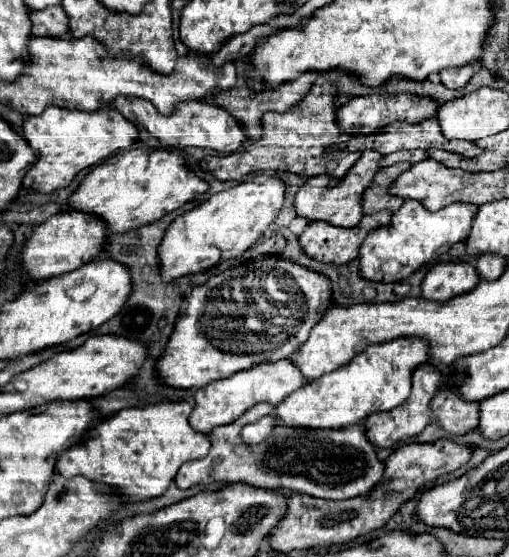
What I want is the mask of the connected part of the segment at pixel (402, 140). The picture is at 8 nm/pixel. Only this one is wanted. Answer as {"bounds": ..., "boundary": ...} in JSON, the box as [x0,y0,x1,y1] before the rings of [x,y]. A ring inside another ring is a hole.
{"bounds":[338,119,482,157],"boundary":[[[426,119],[420,123],[398,123],[398,131],[388,131],[388,133],[376,133],[376,135],[366,135],[366,137],[352,137],[338,145],[346,151],[366,151],[366,149],[376,149],[382,155],[390,155],[394,151],[402,149],[446,149],[452,153],[460,153],[464,157],[476,157],[482,153],[476,143],[472,141],[446,141],[440,133],[438,119]]]}

